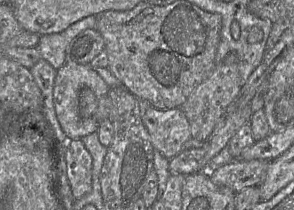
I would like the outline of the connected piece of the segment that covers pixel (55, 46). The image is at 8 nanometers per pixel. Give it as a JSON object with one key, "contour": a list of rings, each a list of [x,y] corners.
{"contour":[[[88,16],[72,24],[61,33],[48,34],[41,36],[36,49],[42,58],[53,68],[58,70],[66,60],[66,50],[72,40],[82,31],[96,29],[97,17]]]}

